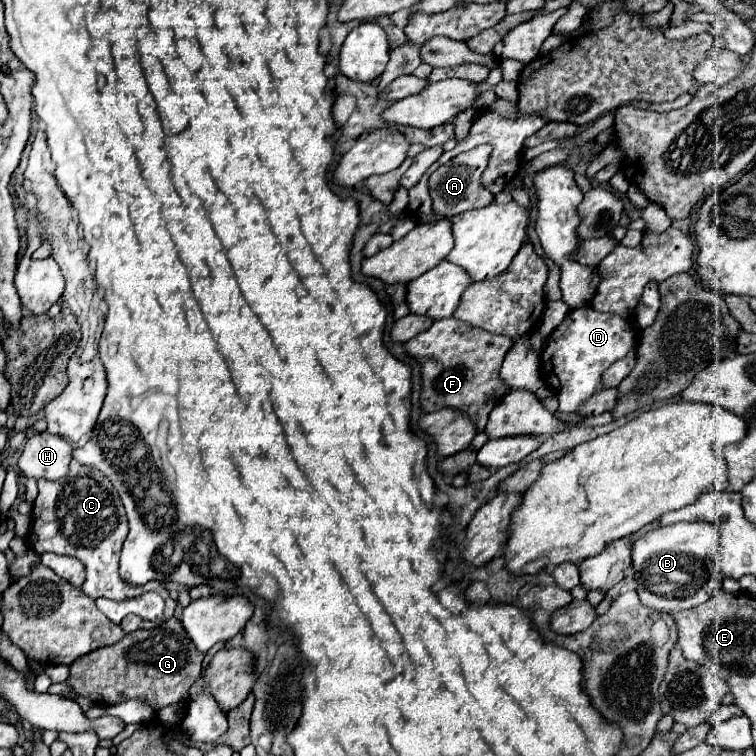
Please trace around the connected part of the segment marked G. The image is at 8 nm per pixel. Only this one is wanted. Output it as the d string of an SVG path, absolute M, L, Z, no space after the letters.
M177 616L163 622L153 630L135 630L121 642L105 648L97 648L87 656L75 660L69 668L67 684L77 696L91 698L95 704L119 704L131 698L147 700L155 710L163 706L183 702L189 698L189 690L201 676L203 654L187 636Z

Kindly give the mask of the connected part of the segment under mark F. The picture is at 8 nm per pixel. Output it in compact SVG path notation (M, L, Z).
M455 318L433 322L429 330L405 344L405 354L421 364L421 410L435 412L455 408L483 432L493 406L505 396L505 384L499 380L503 356L511 348L511 338L473 328Z

